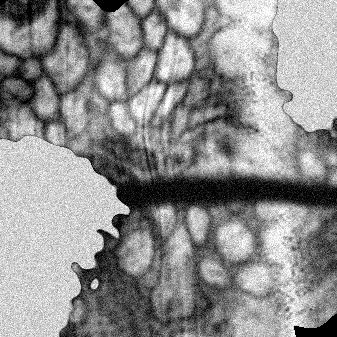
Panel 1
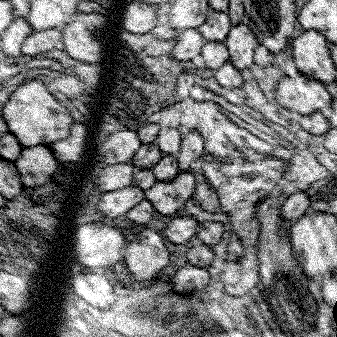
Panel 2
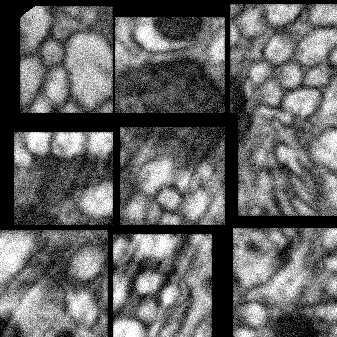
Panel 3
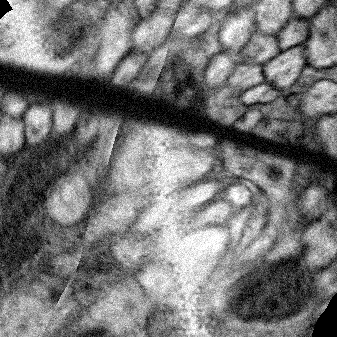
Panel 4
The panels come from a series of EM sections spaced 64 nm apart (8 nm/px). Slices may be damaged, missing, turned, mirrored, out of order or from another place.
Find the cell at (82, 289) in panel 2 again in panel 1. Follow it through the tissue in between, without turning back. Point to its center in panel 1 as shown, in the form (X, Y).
(255, 280)

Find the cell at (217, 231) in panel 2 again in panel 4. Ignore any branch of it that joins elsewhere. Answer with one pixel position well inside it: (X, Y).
(238, 194)

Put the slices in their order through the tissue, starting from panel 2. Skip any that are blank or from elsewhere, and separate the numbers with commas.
2, 3, 4, 1

